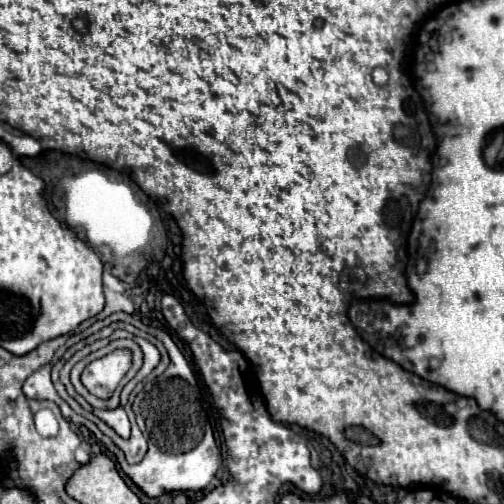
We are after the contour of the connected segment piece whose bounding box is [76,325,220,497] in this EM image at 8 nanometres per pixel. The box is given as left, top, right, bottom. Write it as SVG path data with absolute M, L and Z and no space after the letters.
M142 325L142 327L150 335L158 337L170 355L170 365L166 367L166 371L154 383L146 385L136 395L134 405L132 405L132 407L136 407L138 427L142 429L142 433L148 441L148 453L142 459L142 463L128 465L122 451L108 437L104 437L90 421L86 421L82 417L76 417L76 419L80 419L82 425L86 425L98 437L98 441L118 459L122 471L148 497L160 497L162 493L172 493L172 491L204 489L214 479L214 475L220 467L220 449L216 447L212 427L210 427L206 415L202 413L202 407L198 401L196 377L194 377L188 361L184 359L184 355L180 353L180 349L176 347L176 343L172 341L172 337L166 331L150 329L146 325Z

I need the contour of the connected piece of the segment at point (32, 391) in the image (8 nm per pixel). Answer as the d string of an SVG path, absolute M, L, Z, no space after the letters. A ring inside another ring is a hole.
M44 365L42 369L38 369L36 373L32 373L26 383L24 383L24 393L28 399L46 399L46 401L52 401L60 407L62 415L70 421L76 413L70 409L70 405L56 393L52 381L50 381L50 369L52 365Z

